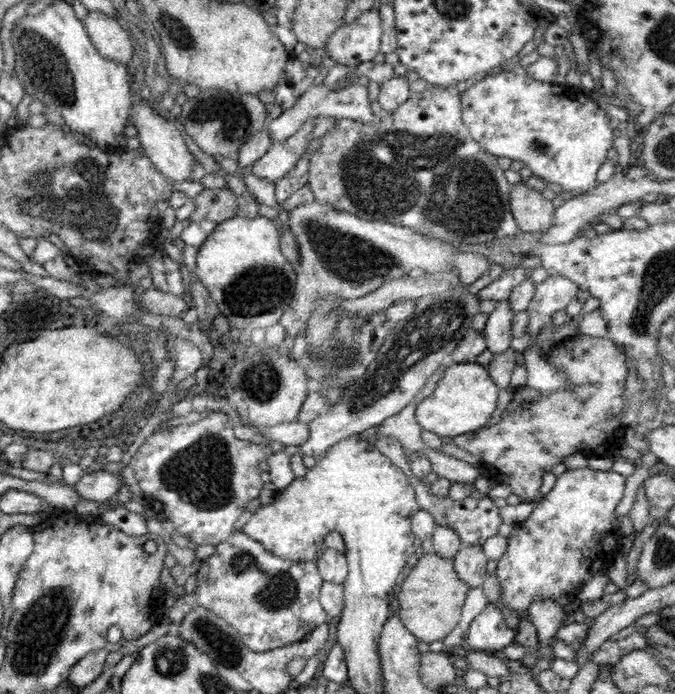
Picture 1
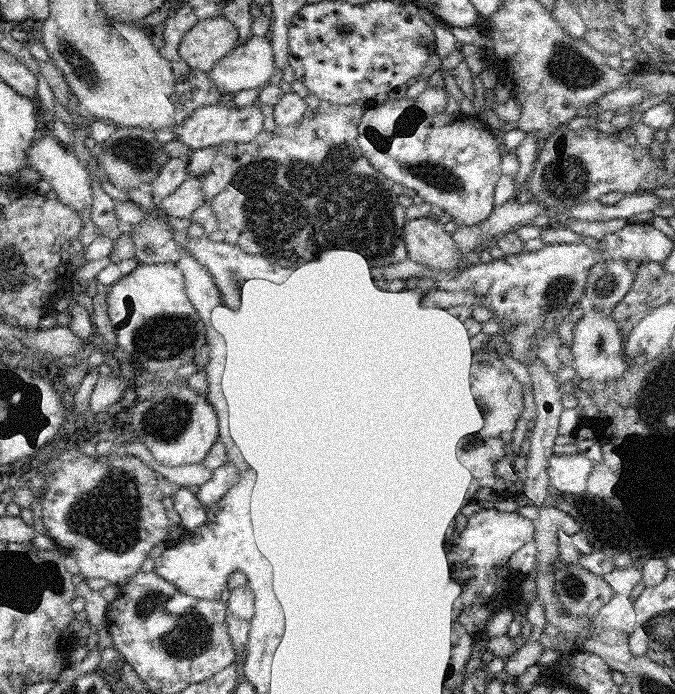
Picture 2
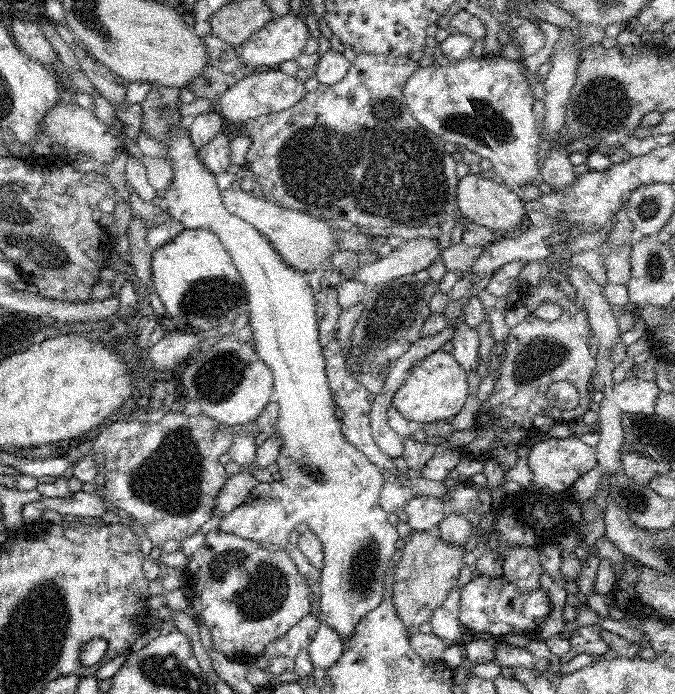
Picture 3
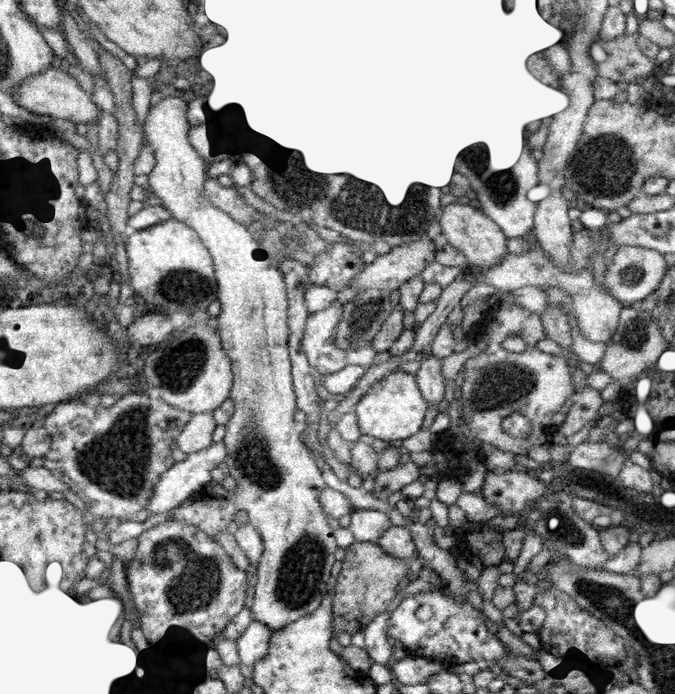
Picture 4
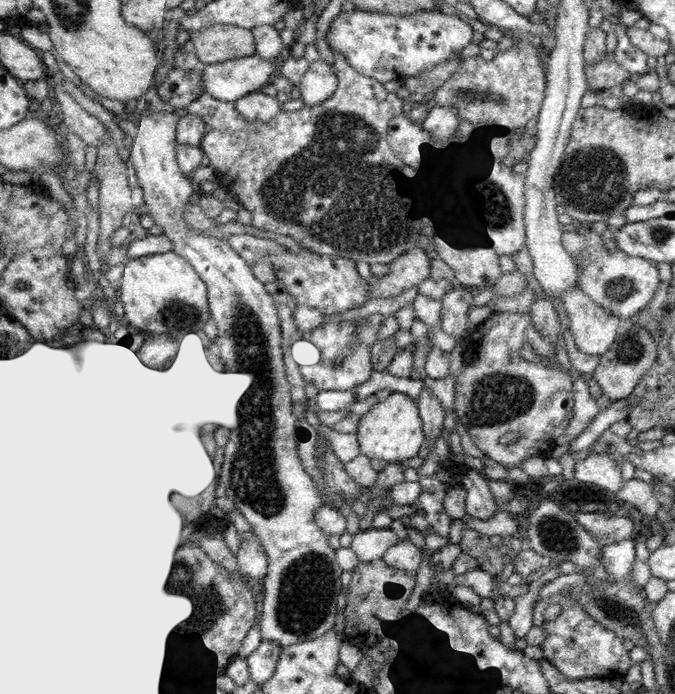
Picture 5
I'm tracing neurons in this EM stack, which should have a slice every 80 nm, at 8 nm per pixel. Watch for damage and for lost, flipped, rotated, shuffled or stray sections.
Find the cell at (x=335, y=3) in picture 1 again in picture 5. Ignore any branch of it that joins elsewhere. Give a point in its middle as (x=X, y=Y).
(x=224, y=42)

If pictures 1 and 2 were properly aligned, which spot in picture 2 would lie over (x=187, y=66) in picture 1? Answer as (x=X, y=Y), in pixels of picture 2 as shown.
(x=97, y=109)

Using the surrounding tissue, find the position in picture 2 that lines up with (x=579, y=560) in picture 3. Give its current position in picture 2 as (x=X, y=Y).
(x=506, y=633)

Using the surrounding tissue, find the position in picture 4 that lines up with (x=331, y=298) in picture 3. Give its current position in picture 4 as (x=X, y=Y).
(x=303, y=303)

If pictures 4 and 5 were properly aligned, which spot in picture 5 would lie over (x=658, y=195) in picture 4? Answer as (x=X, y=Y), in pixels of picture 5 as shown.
(x=648, y=204)

